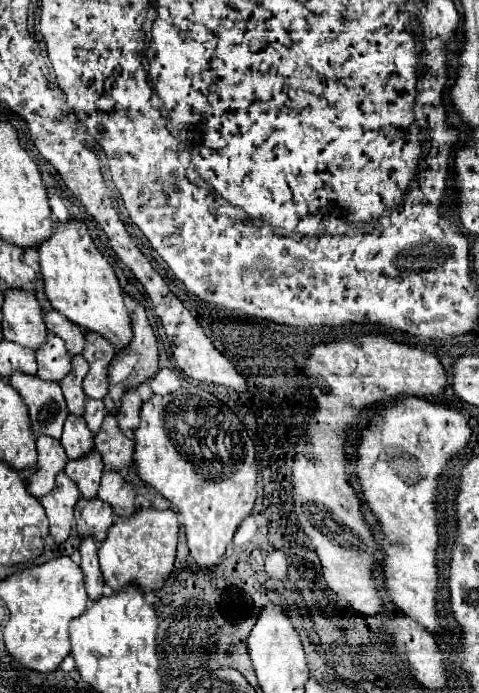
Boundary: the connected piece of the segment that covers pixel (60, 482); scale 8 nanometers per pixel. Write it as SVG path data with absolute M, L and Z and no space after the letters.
M64 471L62 475L58 475L54 491L40 499L50 519L50 533L56 539L56 543L62 543L70 535L70 529L74 525L72 511L78 499L80 499L78 487L74 487L74 481Z

